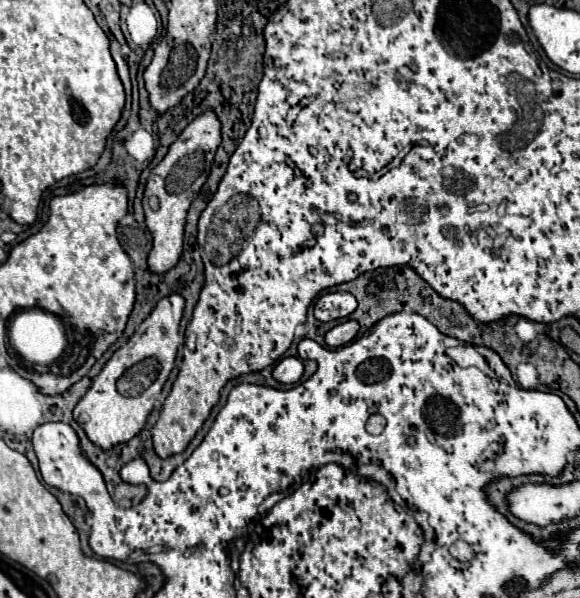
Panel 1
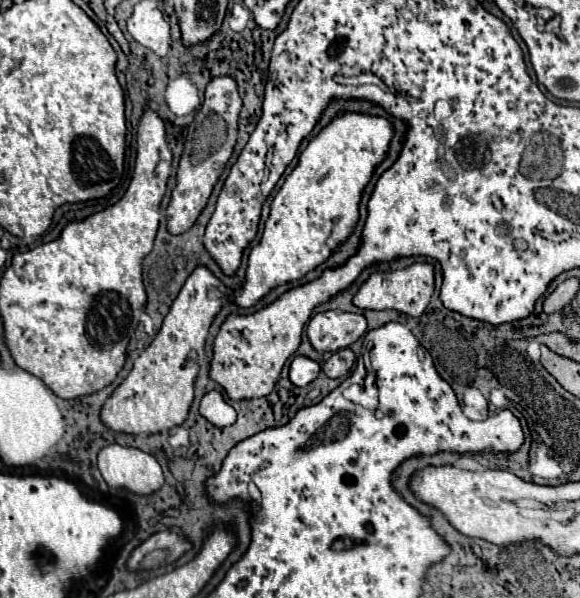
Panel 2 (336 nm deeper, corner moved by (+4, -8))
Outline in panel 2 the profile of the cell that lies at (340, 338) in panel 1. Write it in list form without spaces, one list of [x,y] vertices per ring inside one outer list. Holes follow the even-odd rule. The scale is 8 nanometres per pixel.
[[[344,348],[344,350],[338,350],[330,356],[330,360],[326,360],[324,364],[324,372],[328,378],[342,378],[350,372],[352,364],[354,364],[356,356],[350,348]]]

